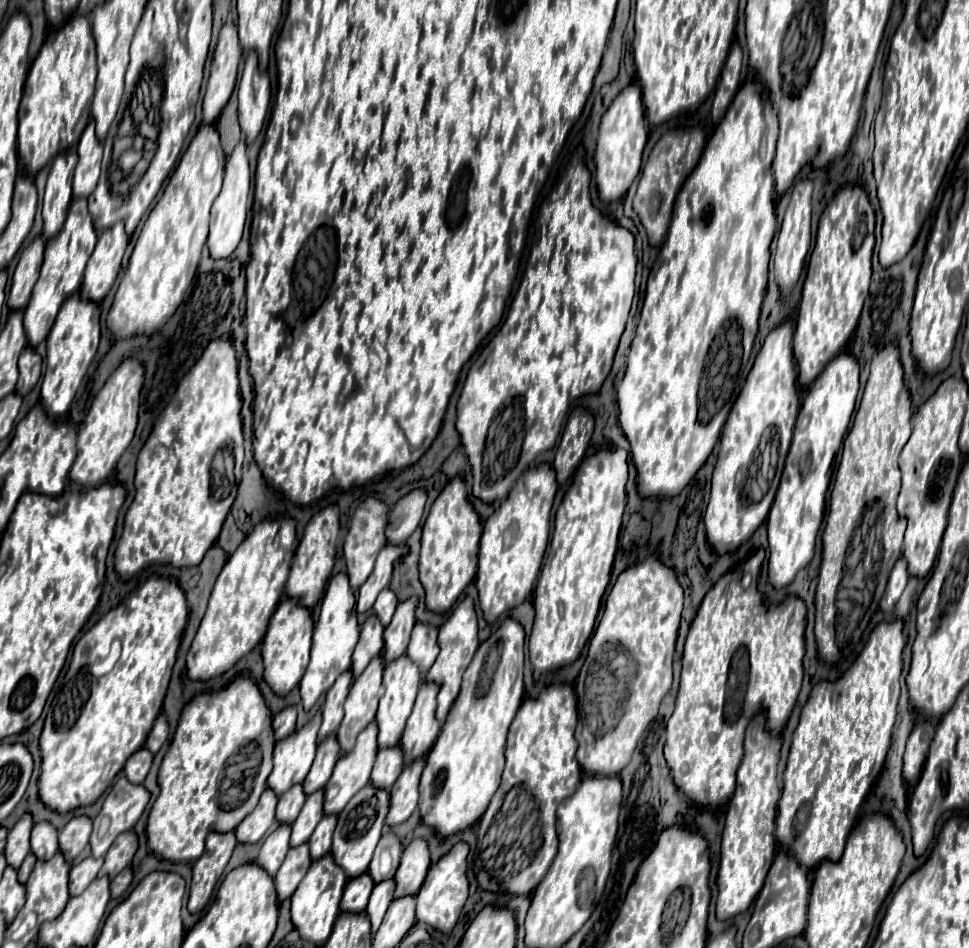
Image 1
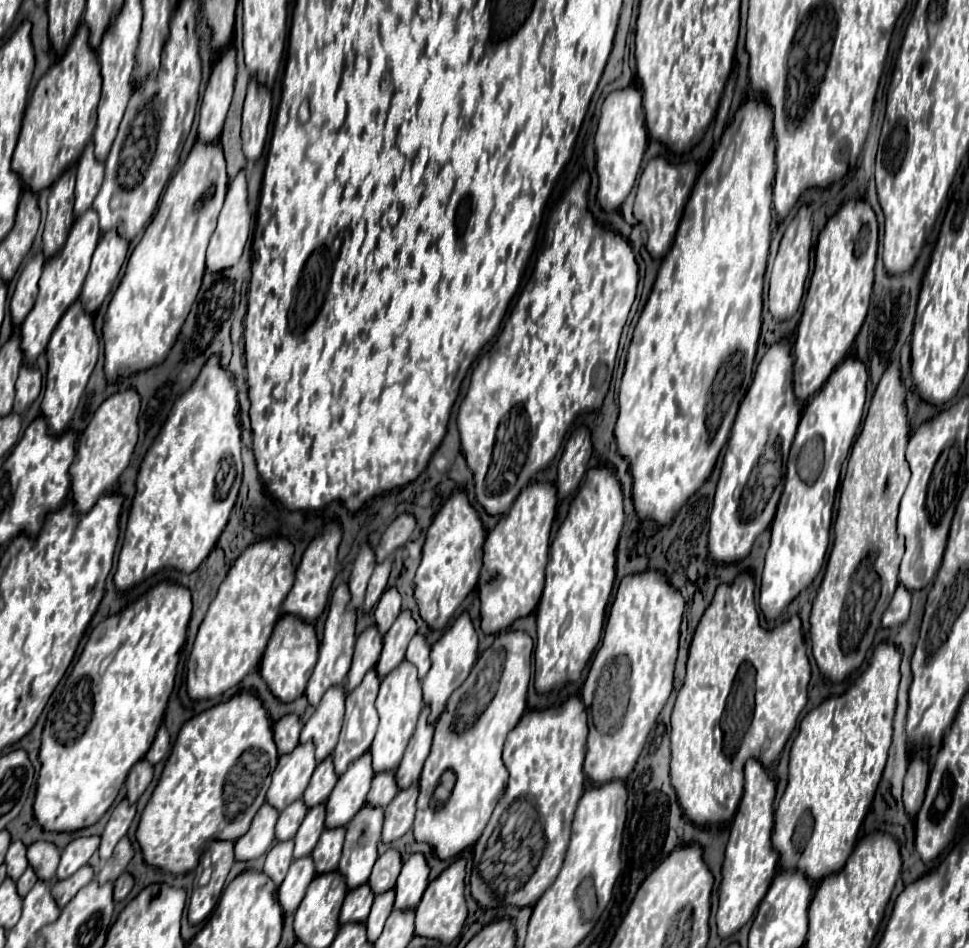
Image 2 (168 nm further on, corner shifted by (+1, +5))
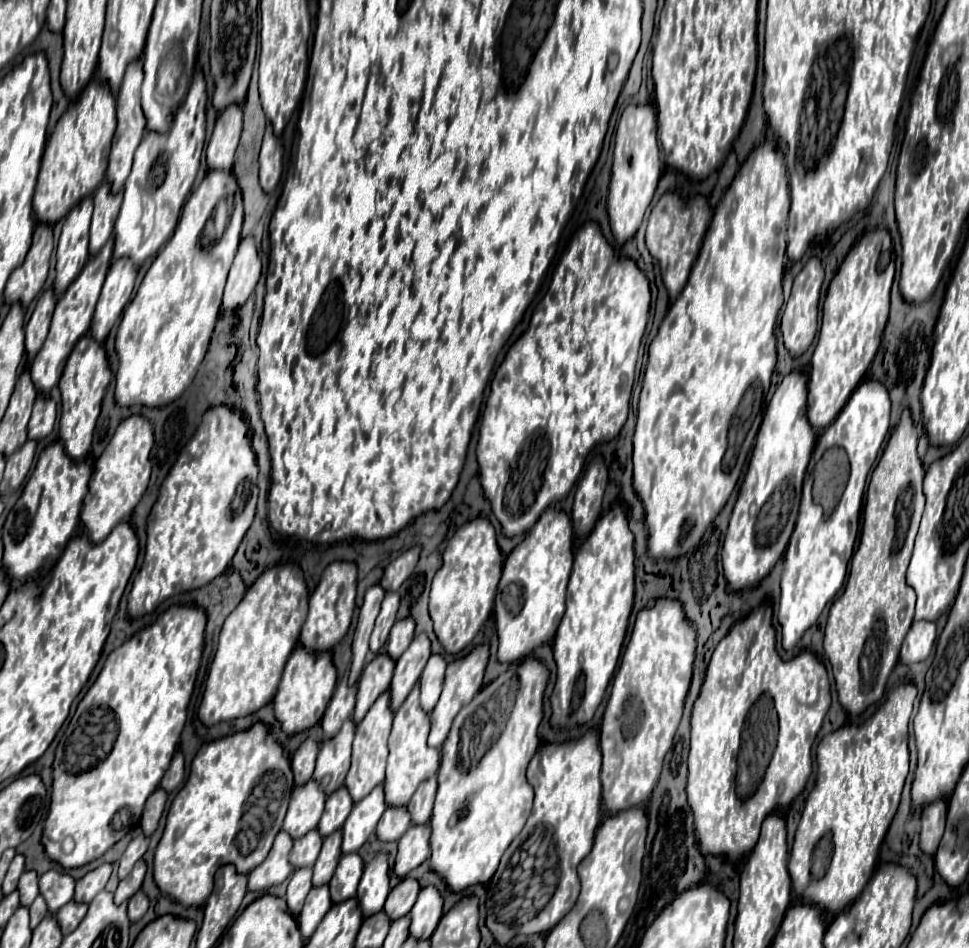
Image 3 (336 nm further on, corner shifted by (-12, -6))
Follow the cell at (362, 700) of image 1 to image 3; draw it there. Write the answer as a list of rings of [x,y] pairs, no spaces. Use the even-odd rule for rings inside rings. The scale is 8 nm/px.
[[[386,692],[382,694],[382,698],[378,698],[378,702],[374,702],[366,718],[356,726],[356,738],[354,738],[354,748],[352,748],[352,768],[344,782],[354,802],[360,802],[378,784],[384,782],[384,768],[386,768],[386,758],[388,758],[388,734],[392,728],[392,718],[394,714],[390,710],[390,696]]]

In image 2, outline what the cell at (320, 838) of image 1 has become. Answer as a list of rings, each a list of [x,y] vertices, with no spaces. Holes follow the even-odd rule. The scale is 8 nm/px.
[[[343,827],[325,829],[321,833],[321,837],[311,853],[317,873],[329,873],[329,871],[337,869],[337,863],[341,857],[341,847],[343,847],[343,835],[345,835]]]

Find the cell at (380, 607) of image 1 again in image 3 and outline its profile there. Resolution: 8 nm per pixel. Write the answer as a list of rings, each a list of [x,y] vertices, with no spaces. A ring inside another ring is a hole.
[[[412,618],[398,620],[392,626],[392,632],[390,632],[390,638],[388,638],[388,646],[386,646],[388,656],[396,662],[402,656],[402,652],[410,646],[412,640],[414,640],[414,620]]]

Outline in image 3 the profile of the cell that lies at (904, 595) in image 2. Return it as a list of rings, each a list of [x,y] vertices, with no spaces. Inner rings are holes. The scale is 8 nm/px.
[[[914,622],[910,634],[902,644],[900,662],[902,664],[916,664],[930,656],[932,646],[936,642],[936,624],[934,622]]]

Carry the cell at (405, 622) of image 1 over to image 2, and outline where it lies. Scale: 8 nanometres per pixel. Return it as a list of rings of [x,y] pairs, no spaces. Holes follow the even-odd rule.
[[[409,609],[401,611],[399,617],[395,619],[395,623],[391,625],[391,629],[385,633],[383,651],[381,651],[381,657],[375,667],[379,677],[385,677],[393,667],[397,667],[397,663],[401,663],[405,659],[407,643],[411,641],[411,637],[415,633],[417,633],[417,623],[411,617],[411,611]]]

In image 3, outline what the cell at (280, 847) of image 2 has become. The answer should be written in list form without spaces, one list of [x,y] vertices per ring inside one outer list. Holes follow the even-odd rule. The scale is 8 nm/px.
[[[310,868],[294,870],[294,874],[290,876],[290,882],[288,882],[288,892],[286,892],[286,902],[294,916],[300,914],[310,890],[312,890],[312,870]]]

